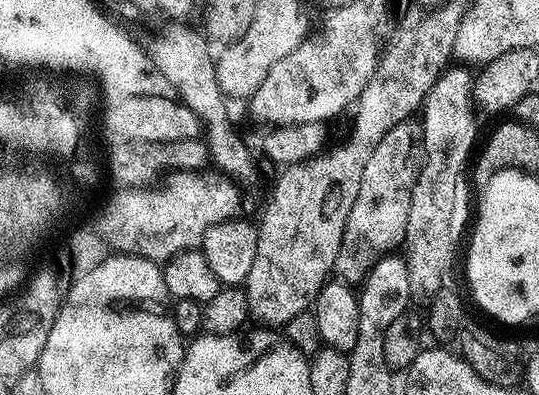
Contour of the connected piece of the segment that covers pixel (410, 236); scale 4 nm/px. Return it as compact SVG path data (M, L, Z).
M449 66L440 76L440 80L432 86L428 96L424 98L422 116L424 115L424 127L422 123L422 151L428 154L428 160L423 160L419 168L416 183L412 186L412 200L410 201L410 217L404 234L403 250L408 250L406 262L408 265L408 284L412 299L424 299L431 301L441 290L444 283L444 274L452 267L452 258L456 255L456 246L460 238L465 238L466 228L470 223L470 211L468 215L468 189L469 180L466 178L466 165L473 154L472 142L476 139L476 119L472 111L464 102L470 99L470 86L473 84L474 75L471 70L463 66Z

